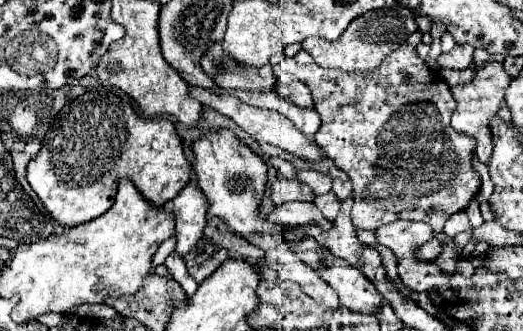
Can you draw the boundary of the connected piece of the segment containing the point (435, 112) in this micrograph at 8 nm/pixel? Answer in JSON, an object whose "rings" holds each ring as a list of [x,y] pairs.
{"rings":[[[406,43],[400,45],[400,49],[390,53],[378,69],[364,73],[344,73],[338,69],[322,69],[318,65],[300,65],[294,59],[286,59],[276,65],[274,73],[276,77],[290,73],[310,87],[314,109],[322,119],[314,141],[334,161],[334,165],[350,177],[354,189],[352,223],[356,231],[376,231],[400,217],[428,223],[438,237],[448,217],[462,211],[480,191],[480,177],[470,163],[476,141],[452,129],[450,117],[456,103],[450,87],[444,85],[436,71],[426,67],[414,47]]]}

